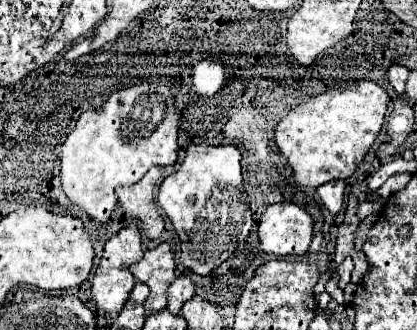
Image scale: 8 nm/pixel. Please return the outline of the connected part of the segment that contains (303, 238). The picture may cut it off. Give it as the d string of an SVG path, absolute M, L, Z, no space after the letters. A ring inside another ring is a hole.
M270 205L258 223L258 241L264 253L304 255L312 243L312 217L298 205Z

